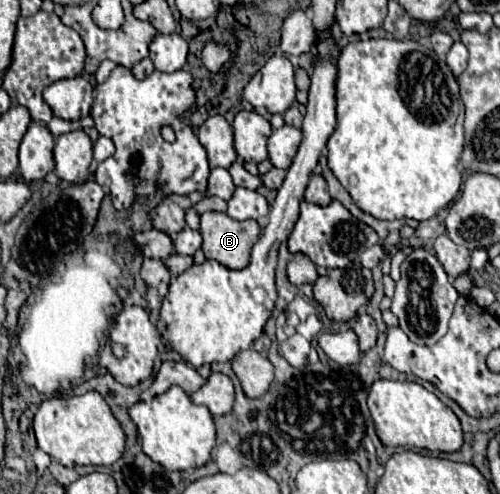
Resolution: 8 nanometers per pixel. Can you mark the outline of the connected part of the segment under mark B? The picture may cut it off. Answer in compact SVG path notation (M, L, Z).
M203 213L201 237L205 259L215 259L229 269L243 269L249 263L251 247L259 239L259 225L253 219L235 221L227 213Z

